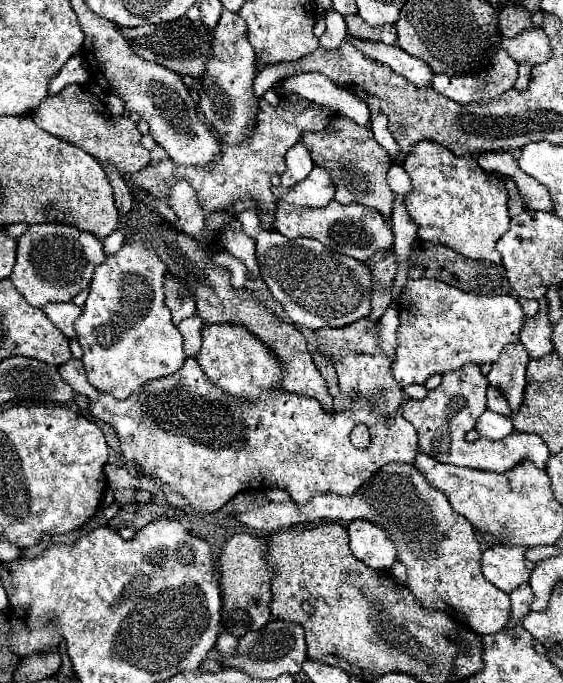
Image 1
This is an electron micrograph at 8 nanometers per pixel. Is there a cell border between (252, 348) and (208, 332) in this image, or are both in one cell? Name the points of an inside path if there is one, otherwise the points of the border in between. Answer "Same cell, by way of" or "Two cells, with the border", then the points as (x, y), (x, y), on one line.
Same cell, by way of (246, 341)

